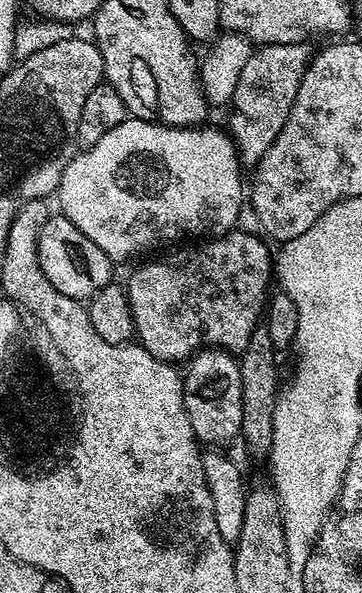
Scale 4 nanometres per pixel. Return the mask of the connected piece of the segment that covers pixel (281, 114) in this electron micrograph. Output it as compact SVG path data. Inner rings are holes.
M305 43L263 44L255 48L250 60L246 61L231 102L231 106L236 107L237 113L244 119L232 115L226 124L245 168L255 168L266 149L274 145L278 133L282 133L282 125L286 125L286 117L294 105L294 97L298 97L298 86L308 71L312 56L310 48Z

